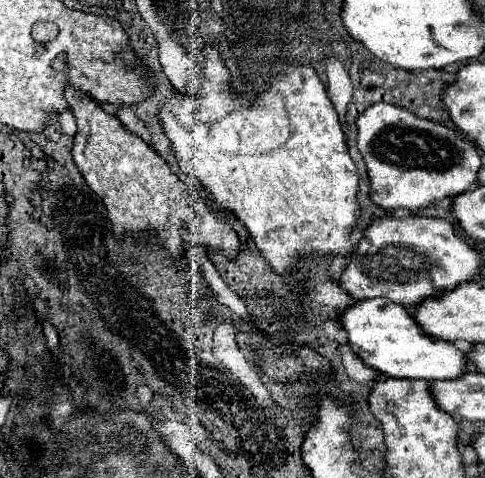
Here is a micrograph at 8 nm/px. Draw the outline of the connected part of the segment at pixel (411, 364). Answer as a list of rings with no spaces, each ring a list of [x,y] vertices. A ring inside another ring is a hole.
[[[388,298],[358,300],[342,314],[342,326],[360,360],[386,376],[436,382],[454,380],[466,372],[468,360],[454,344],[426,336],[408,308]]]

